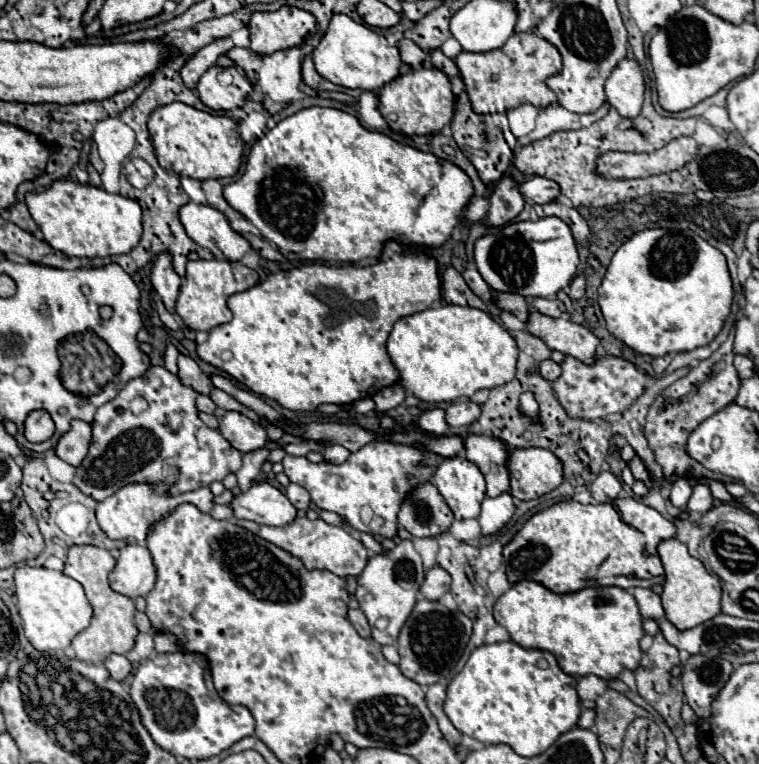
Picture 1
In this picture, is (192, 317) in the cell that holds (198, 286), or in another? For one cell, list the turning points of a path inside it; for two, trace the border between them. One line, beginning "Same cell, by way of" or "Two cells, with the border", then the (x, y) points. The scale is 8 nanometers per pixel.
Same cell, by way of (207, 305)

